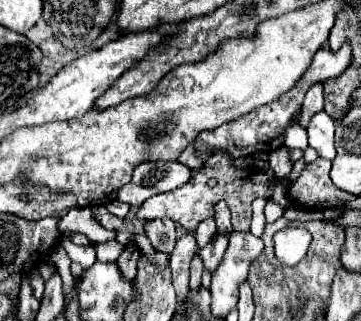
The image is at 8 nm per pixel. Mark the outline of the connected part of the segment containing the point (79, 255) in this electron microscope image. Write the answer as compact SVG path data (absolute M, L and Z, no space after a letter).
M69 236L63 238L61 246L63 246L65 252L69 254L69 258L71 258L73 262L79 262L83 268L89 268L89 266L97 260L97 258L95 258L95 248L93 248L93 246L77 246L77 244L71 242Z

